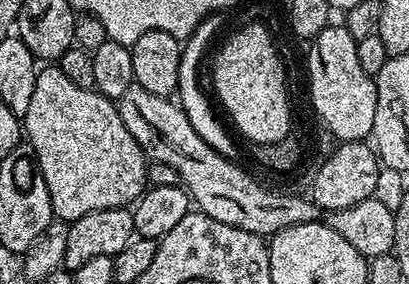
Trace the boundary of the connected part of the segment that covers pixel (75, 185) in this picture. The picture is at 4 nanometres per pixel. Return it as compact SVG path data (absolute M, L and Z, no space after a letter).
M46 65L39 70L32 102L24 116L24 135L34 149L34 159L44 177L44 185L48 185L48 197L59 220L73 221L84 217L84 213L100 209L130 207L147 190L148 158L136 138L125 128L115 100L98 91L72 85L57 65Z

